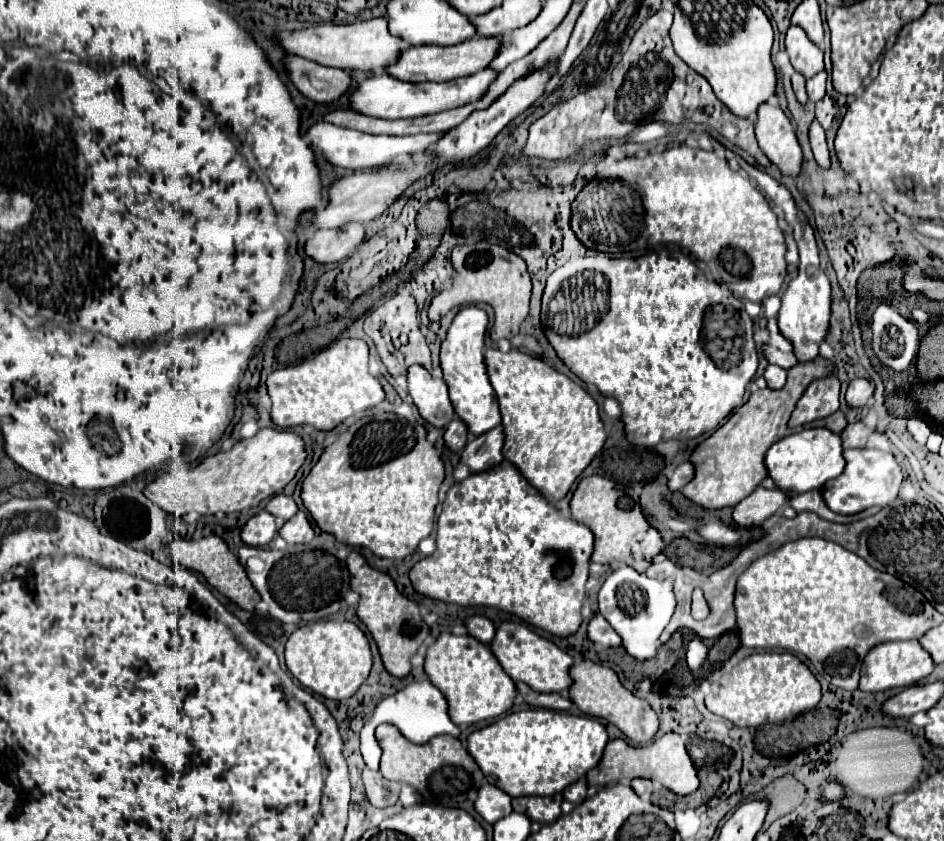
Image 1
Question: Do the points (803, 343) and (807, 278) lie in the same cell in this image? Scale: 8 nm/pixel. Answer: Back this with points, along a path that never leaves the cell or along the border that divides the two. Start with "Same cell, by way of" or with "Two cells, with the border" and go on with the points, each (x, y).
Same cell, by way of (794, 330)

